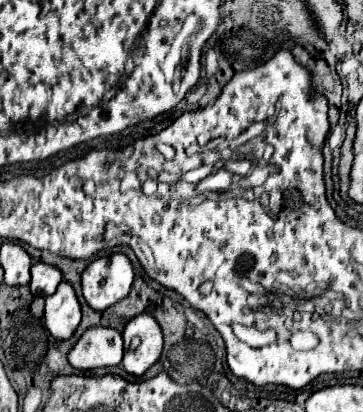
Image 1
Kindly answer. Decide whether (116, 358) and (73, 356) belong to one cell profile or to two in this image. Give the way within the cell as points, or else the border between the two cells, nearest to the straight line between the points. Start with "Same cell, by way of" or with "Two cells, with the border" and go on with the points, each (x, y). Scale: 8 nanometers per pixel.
Same cell, by way of (94, 352)

